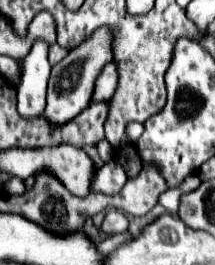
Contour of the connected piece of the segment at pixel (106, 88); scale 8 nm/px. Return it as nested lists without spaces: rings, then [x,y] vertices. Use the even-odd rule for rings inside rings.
[[[116,63],[106,65],[104,73],[100,73],[100,81],[96,81],[96,91],[94,91],[94,101],[96,99],[108,99],[116,91],[116,79],[118,79],[118,69]]]

